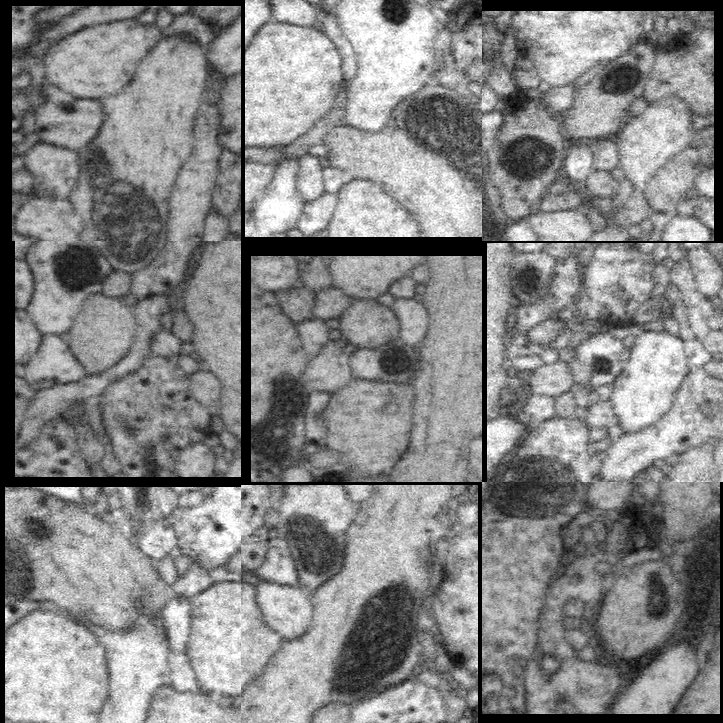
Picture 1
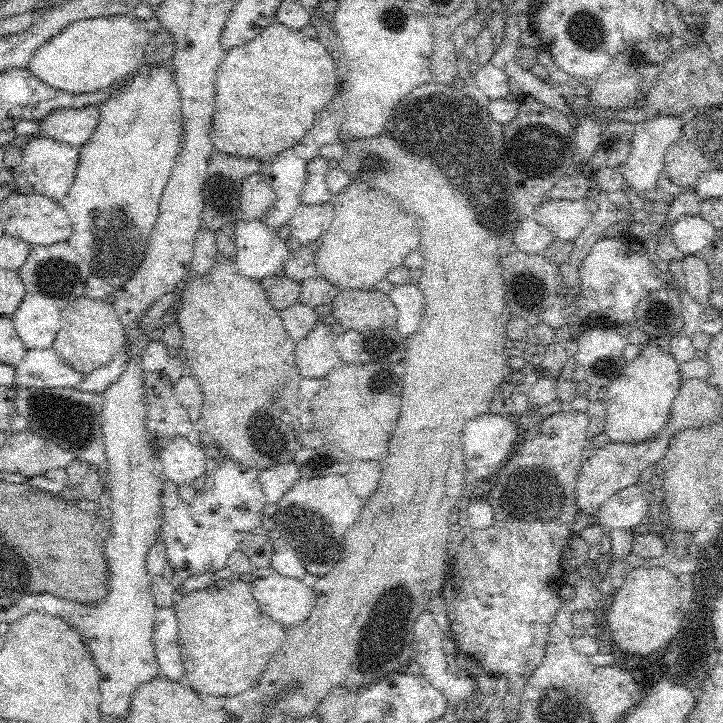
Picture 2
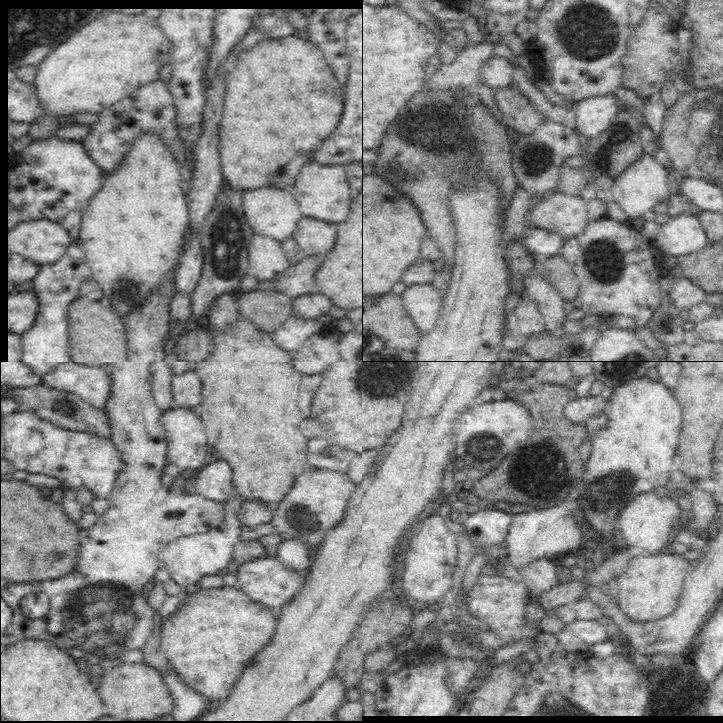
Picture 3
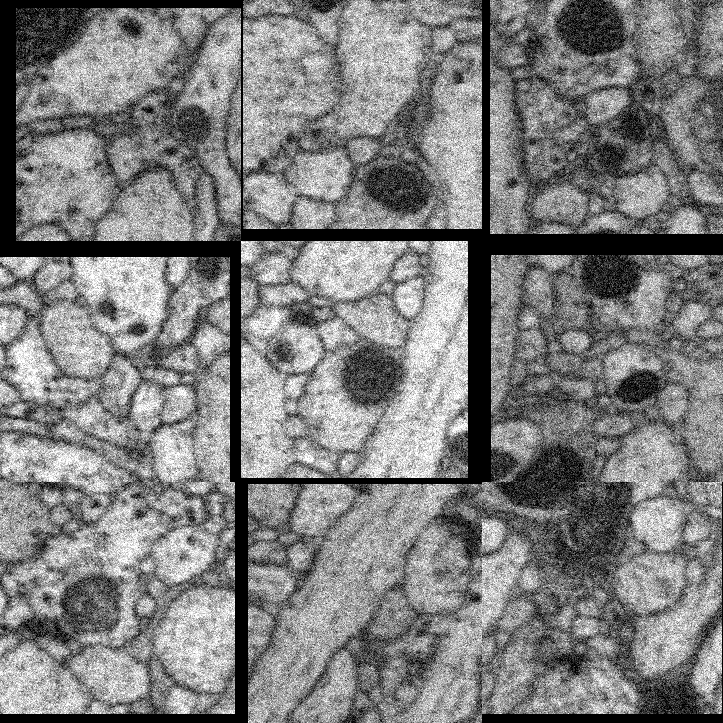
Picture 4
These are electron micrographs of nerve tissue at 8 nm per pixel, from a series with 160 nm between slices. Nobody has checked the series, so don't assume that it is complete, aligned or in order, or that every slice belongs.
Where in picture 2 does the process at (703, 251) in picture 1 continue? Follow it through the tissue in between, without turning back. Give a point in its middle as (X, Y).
(698, 276)

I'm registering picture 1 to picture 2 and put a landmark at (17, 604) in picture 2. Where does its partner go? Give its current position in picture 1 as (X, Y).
(21, 608)

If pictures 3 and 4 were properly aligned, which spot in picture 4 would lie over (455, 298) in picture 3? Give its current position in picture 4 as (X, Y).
(439, 295)

